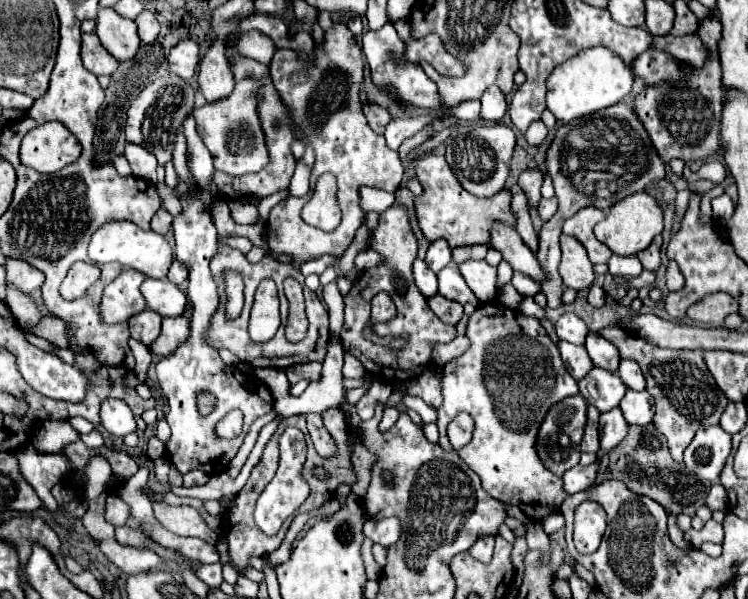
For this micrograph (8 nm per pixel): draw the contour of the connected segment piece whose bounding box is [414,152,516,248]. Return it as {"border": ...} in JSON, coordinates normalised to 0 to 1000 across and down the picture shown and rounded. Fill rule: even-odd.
{"border":[[[570,254],[556,264],[553,274],[556,297],[561,301],[567,324],[553,331],[553,351],[561,374],[561,384],[572,404],[580,404],[586,397],[594,397],[602,414],[626,411],[626,407],[650,407],[655,411],[655,381],[658,374],[674,371],[679,377],[690,377],[690,361],[684,354],[682,334],[684,324],[679,317],[666,321],[660,331],[639,331],[628,321],[623,321],[607,287],[602,284],[596,264],[586,254]]]}

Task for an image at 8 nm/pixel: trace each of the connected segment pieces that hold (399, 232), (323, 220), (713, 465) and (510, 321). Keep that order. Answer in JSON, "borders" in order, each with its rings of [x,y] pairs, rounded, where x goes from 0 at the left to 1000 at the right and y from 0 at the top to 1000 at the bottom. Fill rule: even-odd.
{"borders":[[[[532,337],[524,347],[519,347],[513,357],[508,357],[508,371],[505,371],[505,381],[500,384],[500,397],[497,397],[497,414],[505,417],[516,431],[516,437],[503,444],[503,447],[495,447],[489,454],[484,454],[479,461],[479,471],[460,494],[463,514],[460,514],[460,544],[457,544],[457,554],[455,554],[455,568],[457,568],[460,584],[465,591],[471,591],[473,598],[479,598],[487,608],[492,624],[497,624],[500,631],[524,628],[524,631],[511,631],[511,634],[516,634],[519,641],[535,641],[535,638],[545,638],[553,628],[561,628],[572,614],[572,608],[578,604],[580,578],[607,568],[610,564],[610,548],[594,541],[586,528],[580,528],[580,521],[575,518],[570,497],[561,491],[561,484],[553,474],[551,437],[556,431],[556,397],[548,384],[545,361],[543,361],[540,347]],[[511,484],[527,487],[527,504],[532,511],[532,528],[521,538],[500,541],[495,534],[495,501]],[[489,544],[495,544],[503,561],[545,558],[548,571],[543,574],[543,584],[532,584],[532,591],[527,591],[521,584],[511,584],[511,578],[503,578],[503,574],[497,574],[495,568],[487,564],[487,548]]],[[[430,290],[430,297],[425,297],[420,324],[404,351],[404,364],[409,374],[428,384],[447,384],[452,377],[455,344],[449,337],[449,317],[452,311],[447,290]]],[[[963,711],[933,718],[933,725],[914,755],[917,781],[941,801],[960,801],[976,758],[976,735],[979,728]]],[[[652,504],[636,514],[636,521],[626,534],[623,561],[628,564],[631,578],[615,598],[594,611],[594,638],[591,638],[594,671],[586,681],[586,705],[583,705],[588,718],[588,745],[596,755],[612,755],[612,761],[642,795],[644,815],[655,828],[679,841],[693,841],[703,861],[714,868],[725,868],[751,841],[757,825],[751,825],[751,801],[735,791],[735,785],[725,778],[714,751],[719,711],[725,708],[730,684],[741,671],[773,658],[773,638],[759,624],[749,598],[746,578],[735,568],[719,531],[701,528],[693,518],[674,514],[668,504]],[[615,688],[626,688],[634,698],[634,728],[628,741],[623,741],[615,751],[607,751],[596,728],[596,715]]]]}

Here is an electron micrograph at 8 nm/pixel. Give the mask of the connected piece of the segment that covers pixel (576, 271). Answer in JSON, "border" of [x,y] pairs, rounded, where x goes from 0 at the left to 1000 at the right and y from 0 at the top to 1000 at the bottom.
{"border":[[[751,391],[749,397],[749,414],[751,414],[749,461],[754,477],[767,484],[789,481],[794,471],[794,451],[783,424],[783,414],[770,397],[762,397],[757,391]]]}

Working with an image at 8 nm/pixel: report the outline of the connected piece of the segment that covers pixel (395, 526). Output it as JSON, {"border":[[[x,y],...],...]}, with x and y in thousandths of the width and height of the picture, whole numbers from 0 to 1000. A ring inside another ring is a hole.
{"border":[[[529,861],[513,865],[513,868],[492,868],[487,875],[487,891],[497,905],[503,905],[513,915],[529,908],[535,898],[535,888],[537,888],[537,878],[535,878],[535,868]]]}

